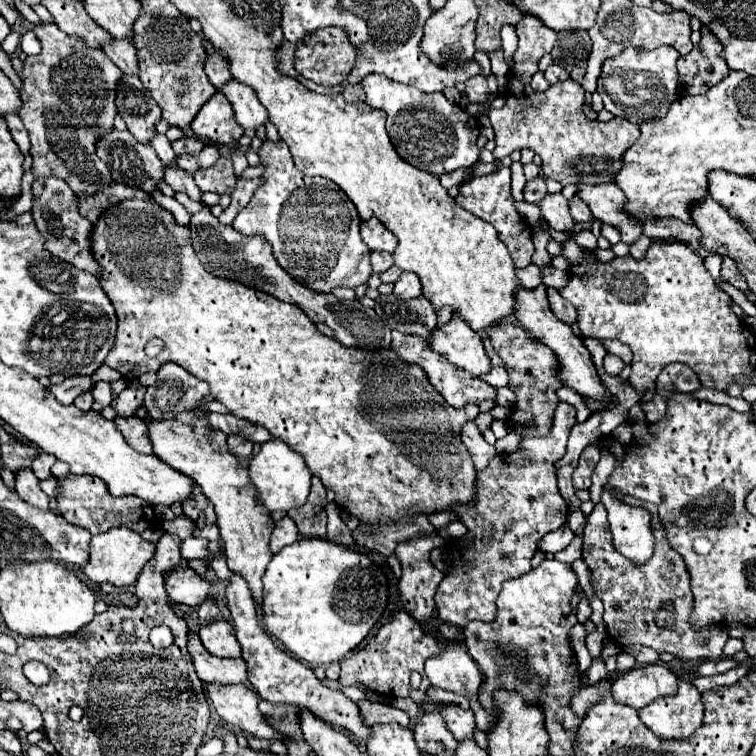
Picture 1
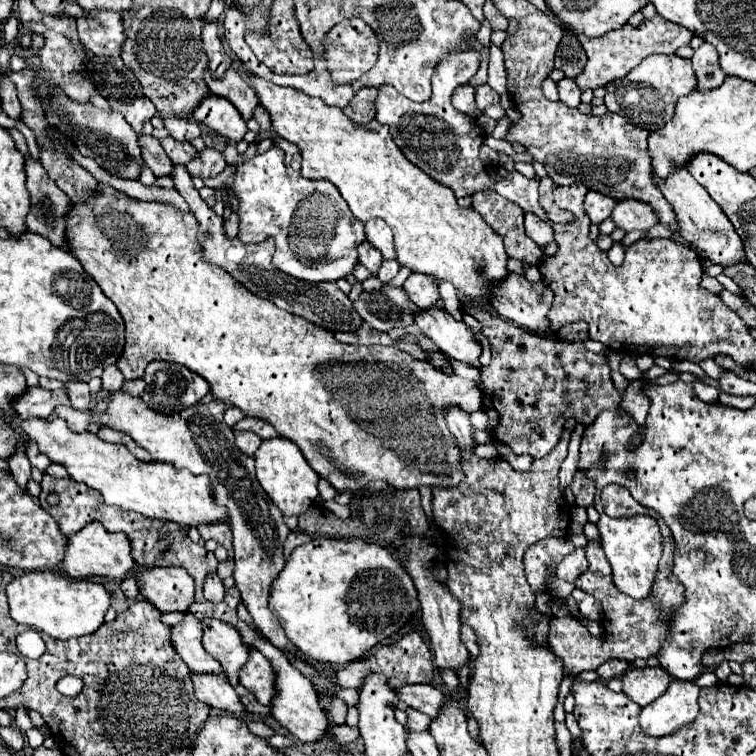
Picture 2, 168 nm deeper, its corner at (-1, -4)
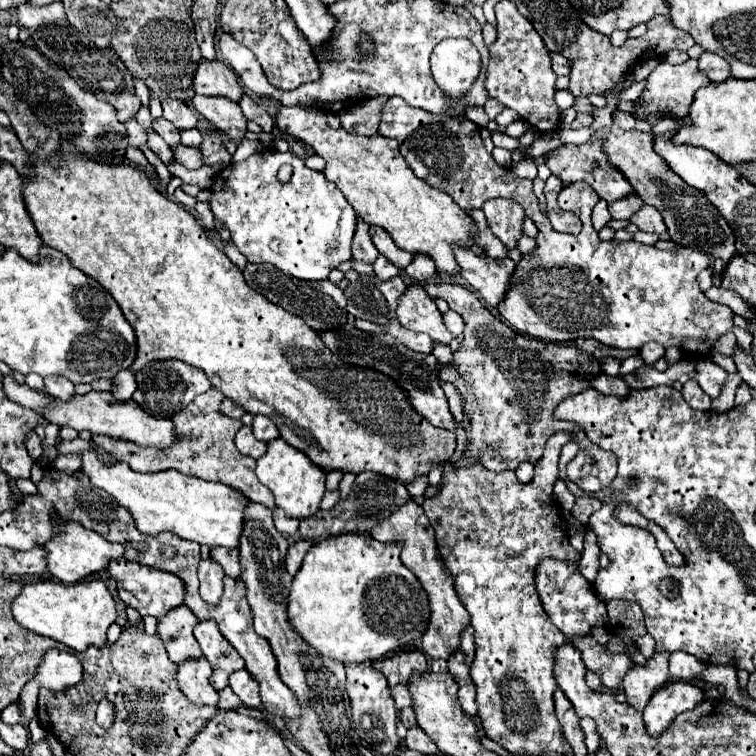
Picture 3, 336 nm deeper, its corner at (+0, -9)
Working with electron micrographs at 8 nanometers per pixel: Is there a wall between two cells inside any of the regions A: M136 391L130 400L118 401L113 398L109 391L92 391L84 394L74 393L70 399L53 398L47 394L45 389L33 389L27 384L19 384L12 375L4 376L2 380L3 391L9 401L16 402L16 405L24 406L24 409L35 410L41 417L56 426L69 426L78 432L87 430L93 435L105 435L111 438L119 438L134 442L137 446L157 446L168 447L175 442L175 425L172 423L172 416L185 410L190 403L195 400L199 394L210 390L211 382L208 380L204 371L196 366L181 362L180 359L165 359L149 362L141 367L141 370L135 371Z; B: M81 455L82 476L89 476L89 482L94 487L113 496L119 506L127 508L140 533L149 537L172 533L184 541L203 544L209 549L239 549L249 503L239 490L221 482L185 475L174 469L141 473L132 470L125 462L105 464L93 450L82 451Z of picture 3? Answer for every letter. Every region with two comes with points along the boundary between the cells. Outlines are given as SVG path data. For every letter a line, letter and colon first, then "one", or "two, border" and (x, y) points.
A: two, border (130, 399), (133, 399), (155, 417), (171, 419)
B: one

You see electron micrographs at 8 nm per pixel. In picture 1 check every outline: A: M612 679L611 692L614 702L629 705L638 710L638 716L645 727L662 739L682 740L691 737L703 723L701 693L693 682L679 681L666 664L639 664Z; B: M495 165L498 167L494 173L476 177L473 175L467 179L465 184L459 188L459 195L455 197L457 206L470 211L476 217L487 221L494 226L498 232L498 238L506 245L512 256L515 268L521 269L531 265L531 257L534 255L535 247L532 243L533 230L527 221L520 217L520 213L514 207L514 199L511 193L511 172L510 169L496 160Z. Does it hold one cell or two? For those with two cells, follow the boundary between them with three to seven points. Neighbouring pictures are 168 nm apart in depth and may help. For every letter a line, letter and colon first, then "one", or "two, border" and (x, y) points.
A: two, border (679, 681), (676, 690), (672, 694), (662, 695), (638, 710)
B: one

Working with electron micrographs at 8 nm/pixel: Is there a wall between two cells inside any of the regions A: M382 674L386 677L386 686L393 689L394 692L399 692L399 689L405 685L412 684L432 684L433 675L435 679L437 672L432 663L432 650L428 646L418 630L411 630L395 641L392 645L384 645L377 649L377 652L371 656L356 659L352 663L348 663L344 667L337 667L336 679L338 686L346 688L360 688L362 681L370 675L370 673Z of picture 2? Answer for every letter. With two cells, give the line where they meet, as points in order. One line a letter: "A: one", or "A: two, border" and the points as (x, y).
A: one

